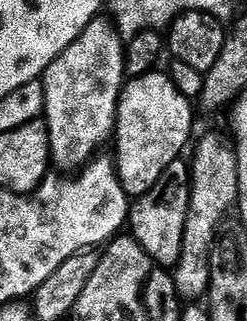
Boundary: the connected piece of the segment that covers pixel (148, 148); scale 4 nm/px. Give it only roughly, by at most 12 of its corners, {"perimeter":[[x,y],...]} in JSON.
{"perimeter":[[169,75],[132,77],[113,143],[128,195],[192,145],[196,114]]}

